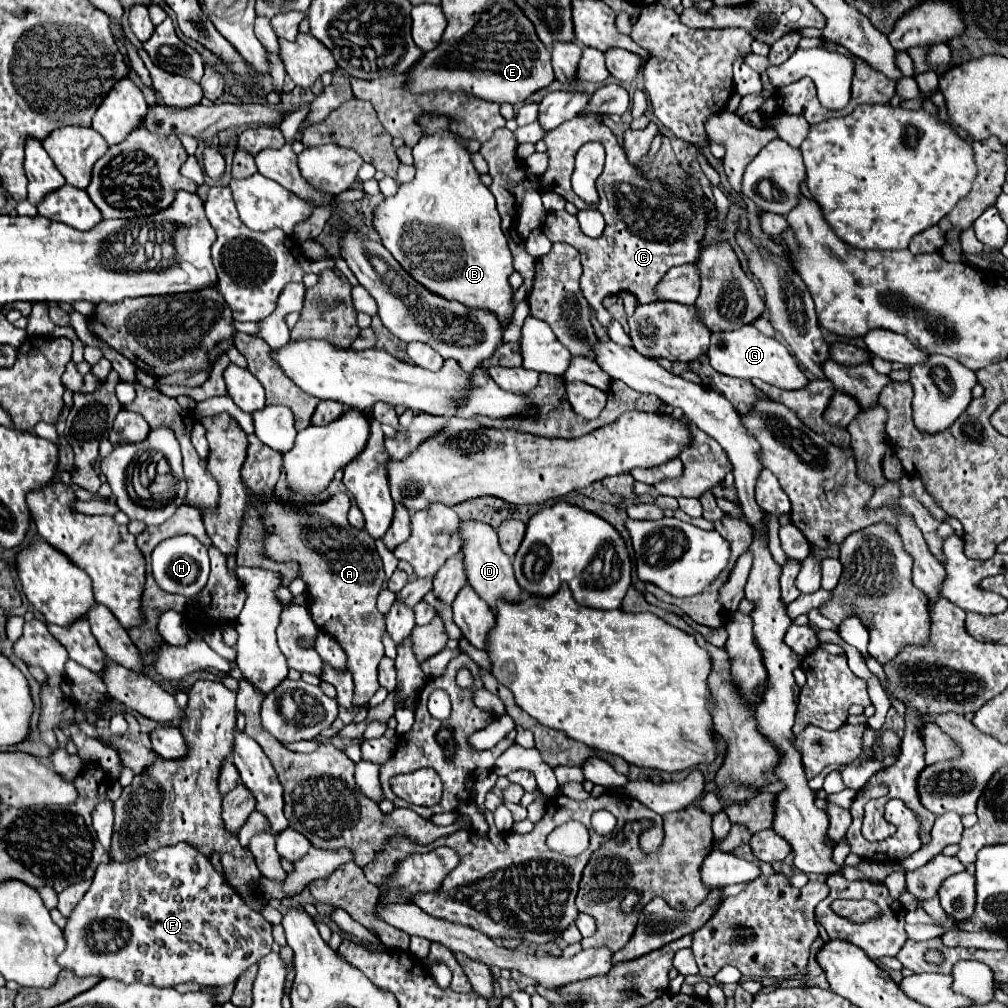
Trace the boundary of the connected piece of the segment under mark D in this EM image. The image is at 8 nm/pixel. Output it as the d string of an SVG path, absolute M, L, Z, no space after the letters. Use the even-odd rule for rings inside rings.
M461 521L459 535L461 535L461 555L463 555L463 563L465 563L465 573L467 573L469 585L479 593L479 597L485 599L491 609L495 607L497 599L519 601L521 587L517 585L517 581L513 577L511 557L505 555L497 543L495 529L483 521Z

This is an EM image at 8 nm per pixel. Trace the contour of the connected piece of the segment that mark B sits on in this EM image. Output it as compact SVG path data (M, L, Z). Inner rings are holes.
M421 115L417 125L425 133L413 147L413 159L417 175L411 183L401 185L395 197L387 197L375 211L375 227L381 235L383 245L401 263L401 267L417 279L429 291L445 297L457 299L467 307L483 307L497 313L499 321L505 325L513 313L511 287L507 283L513 273L513 257L507 239L501 231L501 217L497 213L497 203L493 193L479 181L479 173L471 163L471 153L463 145L463 137L451 131L453 121L445 115Z

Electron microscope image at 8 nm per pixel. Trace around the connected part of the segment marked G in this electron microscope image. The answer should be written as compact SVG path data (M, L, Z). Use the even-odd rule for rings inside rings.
M745 325L735 331L713 333L707 357L709 357L709 363L713 365L713 369L723 375L731 375L731 377L747 379L747 381L757 377L769 385L775 385L775 387L781 387L787 391L801 389L807 385L807 377L803 375L797 359L793 359L793 355L787 351L787 347L781 345L777 339L763 335L753 325Z

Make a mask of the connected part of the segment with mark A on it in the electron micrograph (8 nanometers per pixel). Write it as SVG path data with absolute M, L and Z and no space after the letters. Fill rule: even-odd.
M343 493L313 507L295 507L295 511L293 505L277 505L277 499L273 497L265 511L265 523L269 523L265 555L275 561L297 561L301 565L299 577L309 583L307 605L311 617L321 631L331 633L345 649L347 669L355 683L353 705L359 707L367 705L379 689L377 665L385 657L381 641L385 633L385 615L377 609L375 601L385 581L385 571L373 537L367 531L349 525L349 507L351 501ZM317 519L323 523L315 523Z

